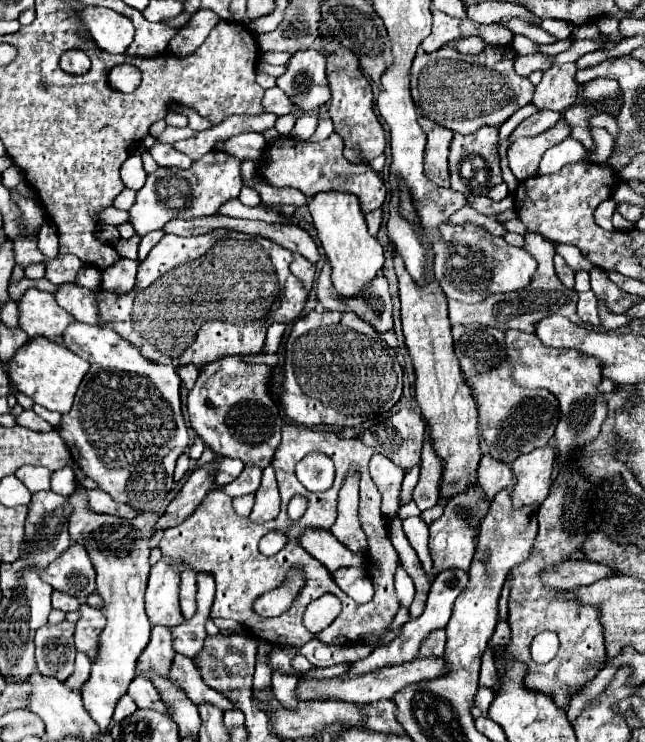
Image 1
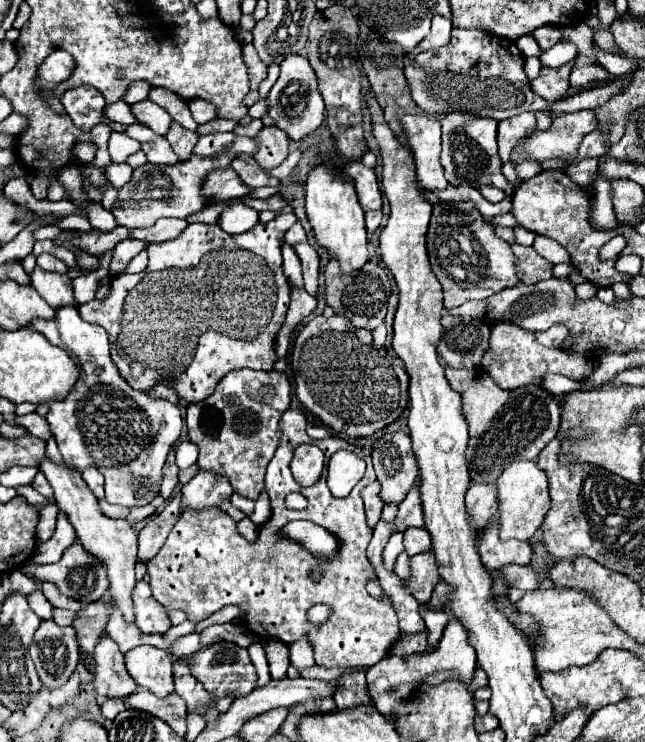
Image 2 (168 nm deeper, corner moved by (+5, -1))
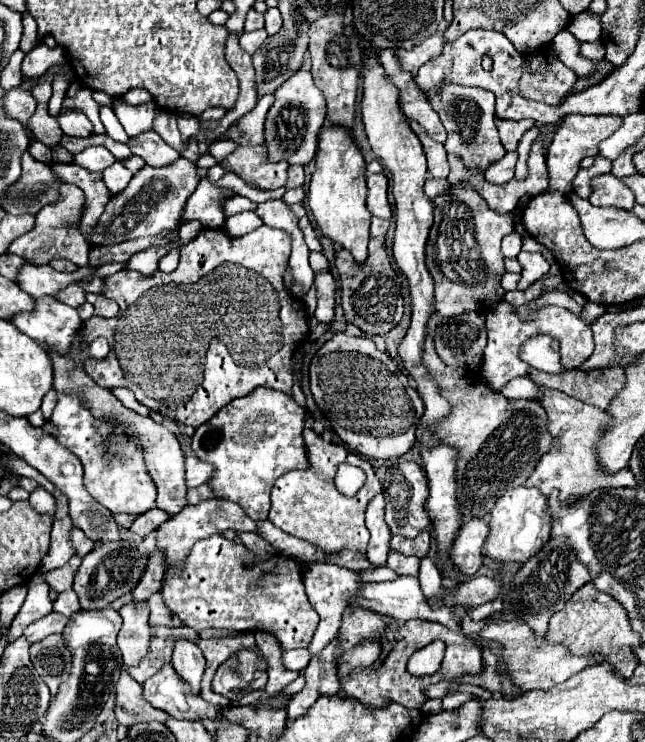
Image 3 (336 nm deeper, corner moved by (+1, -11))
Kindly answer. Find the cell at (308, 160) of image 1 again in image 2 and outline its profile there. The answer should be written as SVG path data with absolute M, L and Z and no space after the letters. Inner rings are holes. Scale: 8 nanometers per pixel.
M351 162L343 168L343 174L355 180L357 196L359 196L363 210L381 210L383 196L381 196L373 168L367 168L363 162Z

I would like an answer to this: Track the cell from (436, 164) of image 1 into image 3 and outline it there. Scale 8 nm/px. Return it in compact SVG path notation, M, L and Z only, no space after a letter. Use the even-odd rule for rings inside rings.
M413 120L413 124L409 124L411 130L417 134L417 138L421 140L423 144L423 152L427 156L427 166L429 166L429 174L433 178L447 178L449 174L449 164L447 164L447 152L443 148L443 144L431 140L425 130Z

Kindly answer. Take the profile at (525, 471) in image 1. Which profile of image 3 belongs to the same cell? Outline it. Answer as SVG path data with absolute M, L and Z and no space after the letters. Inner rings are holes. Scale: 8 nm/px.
M525 484L515 486L513 490L505 492L495 508L491 510L491 520L489 520L491 532L485 540L483 554L501 562L527 562L531 556L535 556L543 544L551 538L553 530L553 516L549 514L547 506L547 496L541 494L539 488L529 488Z

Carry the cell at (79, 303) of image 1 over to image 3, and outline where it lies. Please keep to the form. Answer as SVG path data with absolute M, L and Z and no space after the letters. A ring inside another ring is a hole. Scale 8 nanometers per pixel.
M29 262L23 264L23 268L17 276L17 284L21 286L21 290L25 290L35 300L41 296L55 296L59 290L67 288L75 280L79 280L77 272L73 272L73 274L57 272L49 264L47 266L33 266Z

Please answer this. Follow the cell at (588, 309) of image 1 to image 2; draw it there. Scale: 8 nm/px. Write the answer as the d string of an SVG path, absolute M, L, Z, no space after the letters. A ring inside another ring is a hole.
M581 282L581 284L575 286L575 290L577 290L577 296L581 300L589 300L589 298L593 298L597 294L597 286L593 286L591 282Z

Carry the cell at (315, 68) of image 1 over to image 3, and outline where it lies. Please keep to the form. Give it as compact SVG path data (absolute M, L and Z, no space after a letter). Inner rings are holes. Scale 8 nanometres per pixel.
M295 72L283 86L275 90L275 104L269 108L265 120L265 144L269 150L269 160L287 160L289 164L305 166L313 160L319 132L325 124L325 98L315 86L311 72Z

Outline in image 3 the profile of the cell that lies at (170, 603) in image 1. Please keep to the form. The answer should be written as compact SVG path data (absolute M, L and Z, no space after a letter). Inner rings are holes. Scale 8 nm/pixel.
M129 602L125 604L121 610L119 610L121 618L123 618L123 628L119 630L119 648L121 648L121 654L123 654L123 662L125 666L137 666L139 660L149 652L149 640L151 640L151 626L147 622L149 618L149 604L147 602Z

